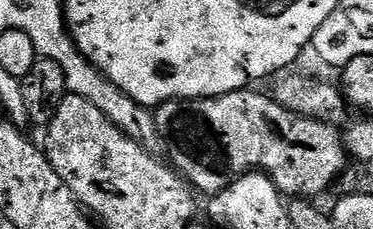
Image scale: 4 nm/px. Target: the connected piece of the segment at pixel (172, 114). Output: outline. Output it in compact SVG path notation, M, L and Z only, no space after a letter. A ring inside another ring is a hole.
M252 90L235 91L209 99L161 103L155 108L156 127L160 130L161 144L165 148L168 146L167 158L171 166L197 192L205 191L208 197L224 191L235 179L256 172L272 179L281 196L315 200L315 195L322 194L331 183L333 186L349 166L350 156L343 134L333 124L307 119L305 115L293 115L278 105L271 94L264 92L263 95Z

